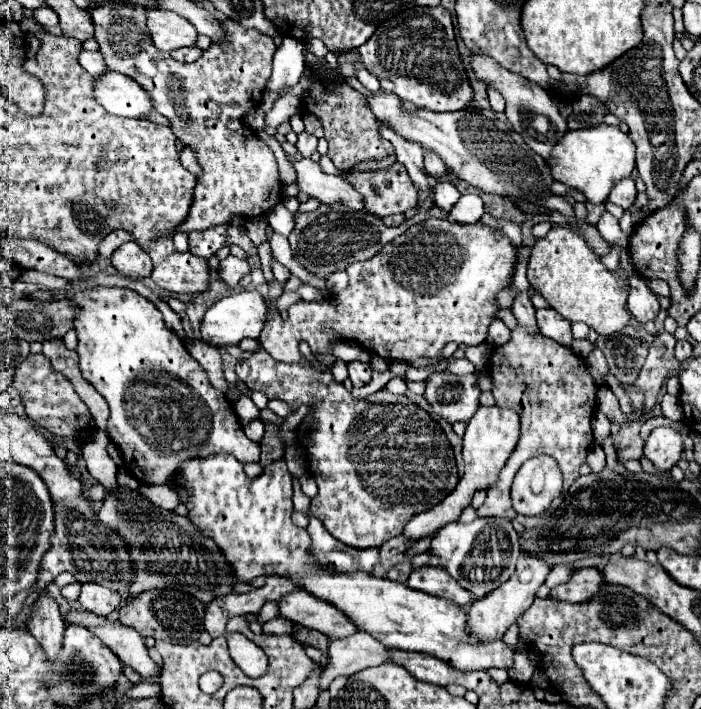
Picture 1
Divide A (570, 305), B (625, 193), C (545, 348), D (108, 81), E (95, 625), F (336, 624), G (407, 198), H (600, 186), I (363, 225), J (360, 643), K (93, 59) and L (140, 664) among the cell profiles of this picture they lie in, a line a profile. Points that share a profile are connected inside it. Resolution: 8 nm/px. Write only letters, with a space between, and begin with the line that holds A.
A
B
C
D
E L
F
G
H
I
J
K

